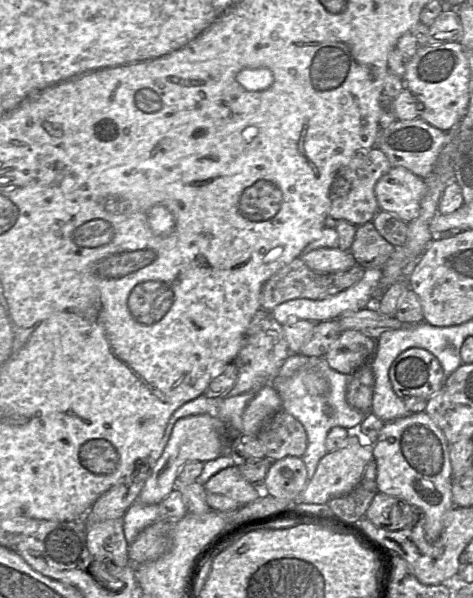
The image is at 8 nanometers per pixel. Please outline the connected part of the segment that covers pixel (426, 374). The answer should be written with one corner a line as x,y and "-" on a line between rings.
422,348
405,350
389,369
392,388
403,401
410,397
428,400
443,387
446,379
439,360

